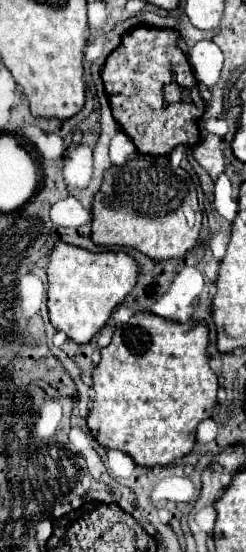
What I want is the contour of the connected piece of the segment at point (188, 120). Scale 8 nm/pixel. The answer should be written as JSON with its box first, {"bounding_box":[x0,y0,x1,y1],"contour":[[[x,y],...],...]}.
{"bounding_box":[102,28,206,156],"contour":[[[134,28],[122,36],[122,44],[108,56],[102,70],[112,116],[142,154],[164,156],[176,146],[200,142],[198,122],[206,112],[206,102],[200,96],[198,80],[178,40],[178,30]]]}

